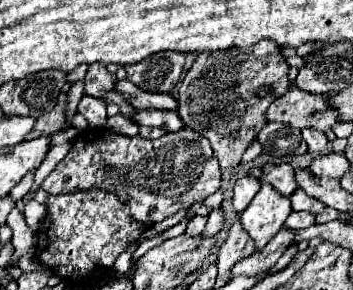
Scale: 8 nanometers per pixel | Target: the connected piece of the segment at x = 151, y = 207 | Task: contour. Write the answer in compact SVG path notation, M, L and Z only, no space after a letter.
M85 129L79 133L77 141L65 155L61 163L51 171L51 175L43 181L41 189L49 195L61 195L61 193L73 193L73 191L89 191L99 189L117 195L125 209L129 211L131 219L137 223L159 223L171 215L175 215L181 209L191 207L193 203L205 201L209 195L213 195L221 187L221 173L219 163L215 161L215 155L211 153L209 141L195 133L193 129L181 129L179 133L167 133L159 139L141 139L141 137L127 137L119 135L111 129Z

